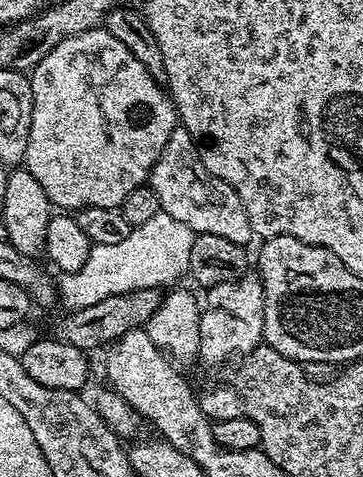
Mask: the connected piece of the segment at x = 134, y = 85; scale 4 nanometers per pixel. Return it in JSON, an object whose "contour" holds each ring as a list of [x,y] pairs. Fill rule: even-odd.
{"contour":[[[99,26],[88,30],[84,34],[76,34],[72,38],[64,38],[60,46],[56,46],[52,51],[40,61],[29,73],[30,85],[32,86],[32,130],[28,134],[28,150],[24,167],[44,186],[44,194],[48,194],[51,205],[55,209],[71,208],[77,210],[88,206],[104,206],[105,208],[118,208],[132,194],[132,190],[143,187],[149,181],[150,171],[155,162],[160,158],[168,138],[174,128],[179,127],[178,111],[174,109],[174,101],[164,91],[163,85],[152,78],[152,74],[145,69],[144,63],[138,62],[133,54],[124,46],[123,42],[114,38],[106,31],[105,27]]]}

